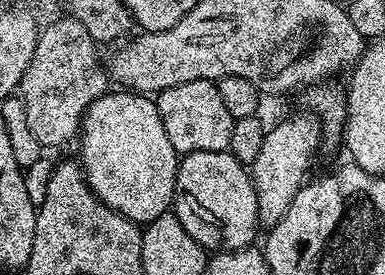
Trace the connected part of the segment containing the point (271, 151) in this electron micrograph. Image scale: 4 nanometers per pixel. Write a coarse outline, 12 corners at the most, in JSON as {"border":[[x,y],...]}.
{"border":[[309,111],[267,127],[249,165],[259,225],[288,214],[324,133]]}

